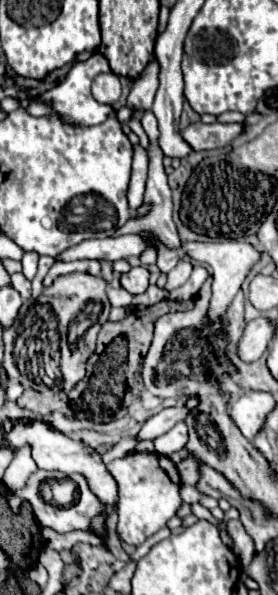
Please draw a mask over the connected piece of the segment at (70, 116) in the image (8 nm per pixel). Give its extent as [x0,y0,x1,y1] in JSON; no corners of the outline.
[40,54,112,126]

